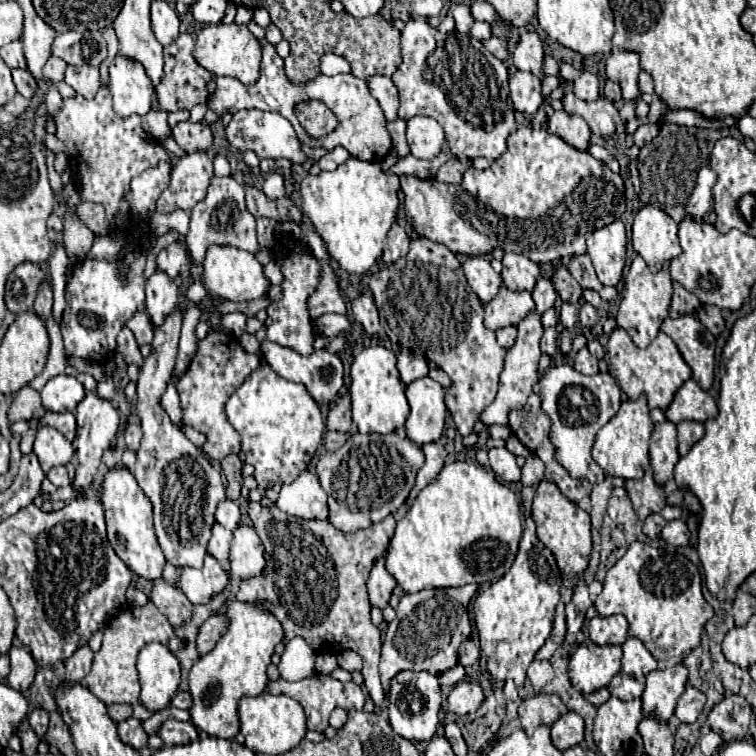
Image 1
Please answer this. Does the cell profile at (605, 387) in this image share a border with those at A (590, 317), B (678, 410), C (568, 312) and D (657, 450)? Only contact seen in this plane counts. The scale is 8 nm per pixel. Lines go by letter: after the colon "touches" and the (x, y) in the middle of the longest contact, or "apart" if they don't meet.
A: apart
B: apart
C: apart
D: apart

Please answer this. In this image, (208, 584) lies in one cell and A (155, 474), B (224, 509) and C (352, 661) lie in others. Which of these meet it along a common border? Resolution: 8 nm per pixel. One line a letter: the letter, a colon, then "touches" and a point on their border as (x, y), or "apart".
A: touches (196, 567)
B: apart
C: apart

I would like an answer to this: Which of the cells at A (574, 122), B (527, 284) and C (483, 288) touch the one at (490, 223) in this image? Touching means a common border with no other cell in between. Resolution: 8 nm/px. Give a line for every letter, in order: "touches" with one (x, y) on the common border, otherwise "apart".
A: touches (565, 141)
B: touches (523, 256)
C: touches (476, 255)

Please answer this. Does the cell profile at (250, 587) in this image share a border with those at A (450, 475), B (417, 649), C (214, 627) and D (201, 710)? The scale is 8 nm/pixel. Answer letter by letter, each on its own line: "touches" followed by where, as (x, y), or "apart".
A: touches (390, 538)
B: touches (378, 665)
C: apart
D: touches (266, 611)

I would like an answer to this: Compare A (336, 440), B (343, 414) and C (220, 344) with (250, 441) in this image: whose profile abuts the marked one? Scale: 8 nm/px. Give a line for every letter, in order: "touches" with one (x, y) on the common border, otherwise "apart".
A: touches (322, 438)
B: touches (324, 421)
C: touches (226, 414)

